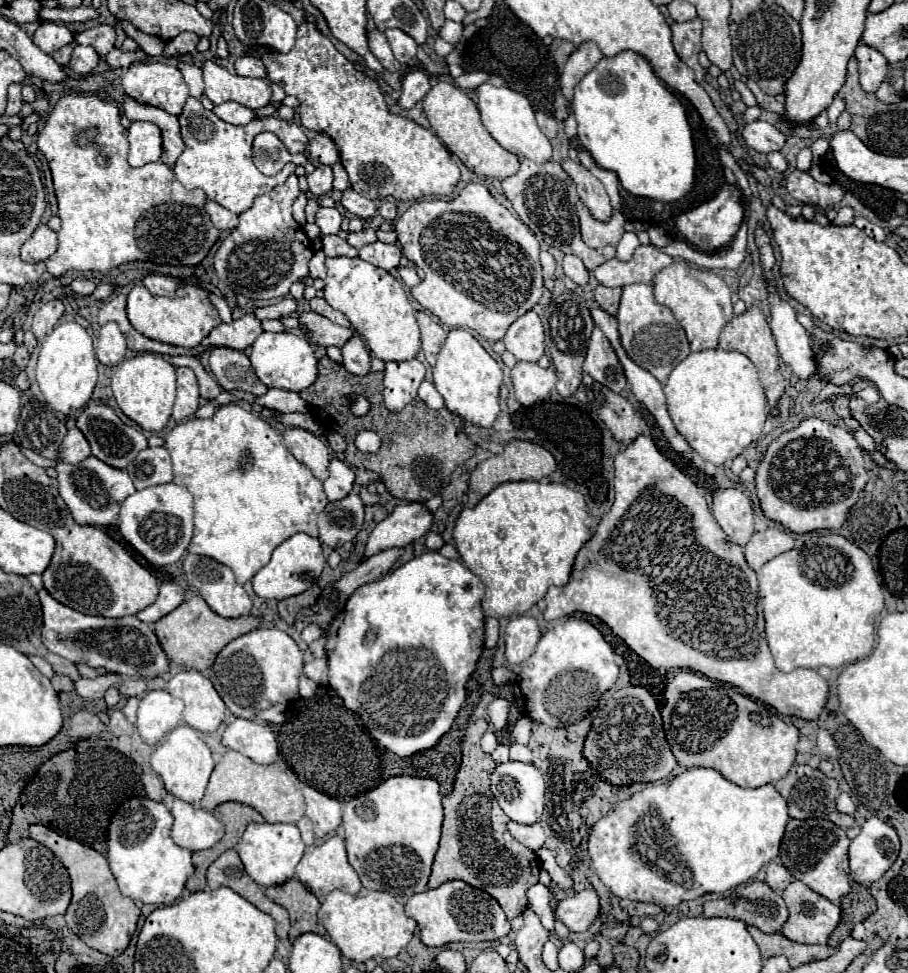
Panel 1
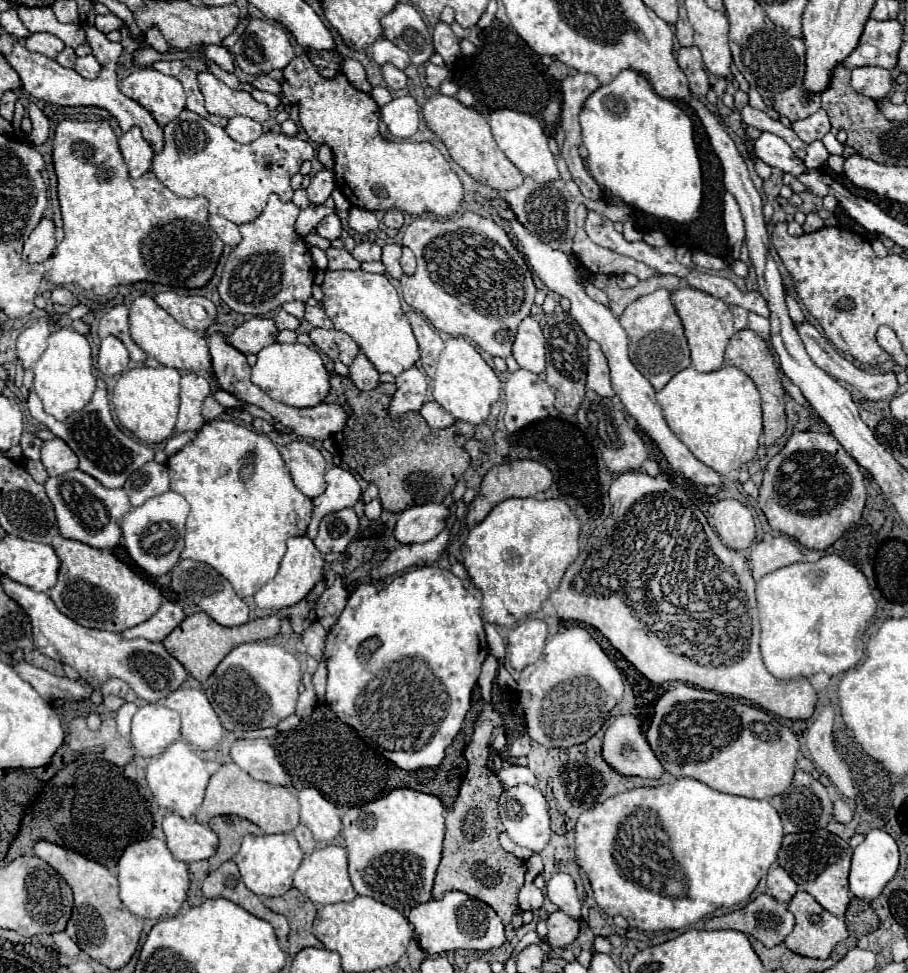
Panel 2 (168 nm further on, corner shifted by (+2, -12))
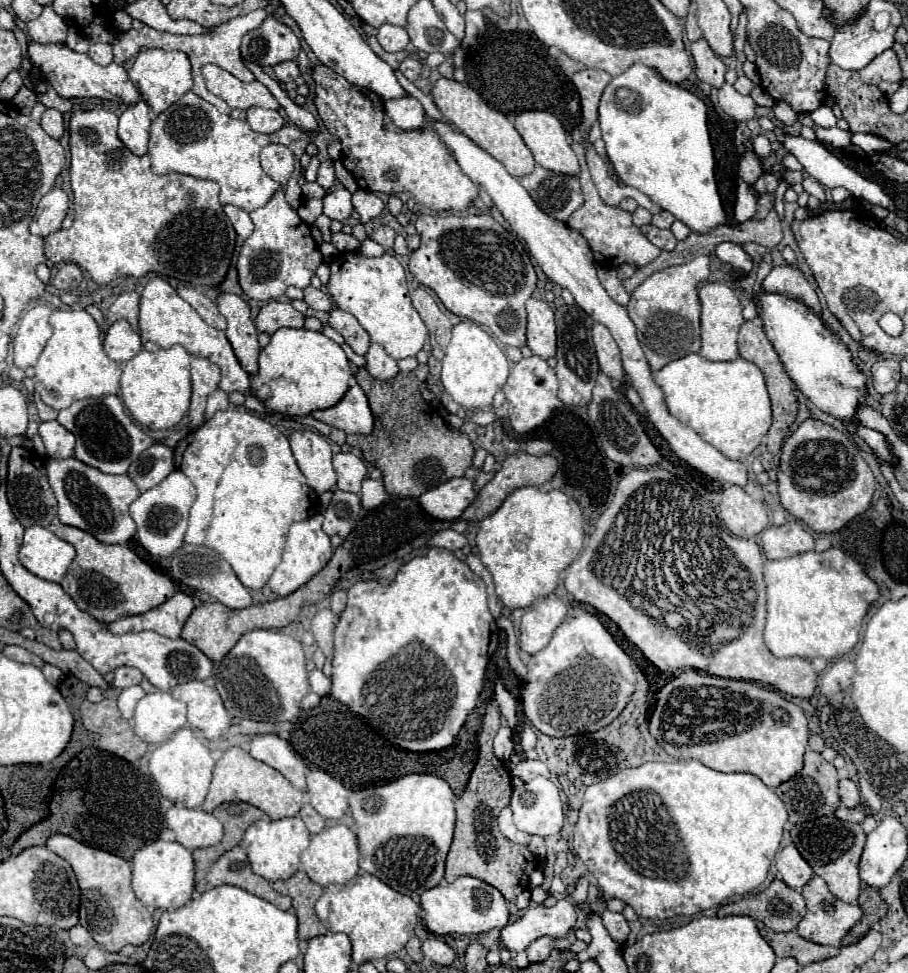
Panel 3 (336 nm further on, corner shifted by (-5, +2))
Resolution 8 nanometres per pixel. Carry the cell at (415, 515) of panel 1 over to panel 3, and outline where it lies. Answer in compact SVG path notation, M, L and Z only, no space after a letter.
M451 478L449 482L425 492L419 502L425 506L427 514L441 520L457 520L463 510L475 500L477 492L473 488L473 478Z

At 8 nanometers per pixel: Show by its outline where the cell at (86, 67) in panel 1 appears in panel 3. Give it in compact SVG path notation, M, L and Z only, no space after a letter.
M91 44L89 48L89 58L101 66L107 66L113 62L113 50L109 44Z

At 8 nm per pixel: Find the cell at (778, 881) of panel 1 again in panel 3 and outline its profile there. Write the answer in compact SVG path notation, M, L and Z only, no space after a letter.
M789 844L781 850L781 854L775 860L779 878L789 886L789 888L803 888L811 878L813 870L807 864L807 860L799 854L795 844Z

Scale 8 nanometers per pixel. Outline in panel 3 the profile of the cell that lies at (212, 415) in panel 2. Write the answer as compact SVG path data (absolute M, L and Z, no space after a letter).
M215 390L213 394L209 394L207 398L207 408L205 408L205 418L211 418L215 412L219 410L227 410L229 408L229 400L227 394L223 390Z

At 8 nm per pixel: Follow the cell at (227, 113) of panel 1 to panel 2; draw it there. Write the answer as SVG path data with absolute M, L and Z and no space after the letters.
M246 116L230 118L228 126L224 130L232 140L236 140L240 144L250 144L262 134L262 126L258 122L254 122L252 118L246 118Z

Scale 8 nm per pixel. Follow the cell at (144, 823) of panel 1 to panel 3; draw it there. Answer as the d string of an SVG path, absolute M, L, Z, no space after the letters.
M151 842L139 848L133 856L133 892L145 904L159 910L175 910L191 900L195 886L195 866L193 856L187 848L177 842Z

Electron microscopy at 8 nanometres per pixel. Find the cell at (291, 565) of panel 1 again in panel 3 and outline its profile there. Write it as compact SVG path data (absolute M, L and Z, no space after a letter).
M315 514L315 516L307 518L307 520L295 522L289 528L287 542L285 542L285 550L283 550L283 560L277 566L277 570L273 572L273 576L269 578L269 588L277 596L289 596L299 586L303 586L305 582L309 582L331 560L333 548L331 548L329 536L321 528L321 522L323 522L323 514Z

